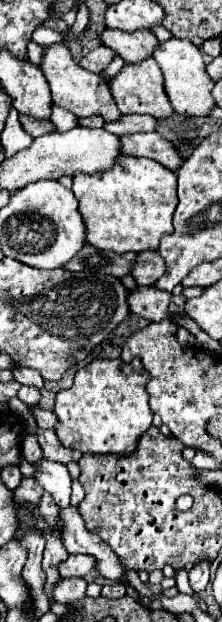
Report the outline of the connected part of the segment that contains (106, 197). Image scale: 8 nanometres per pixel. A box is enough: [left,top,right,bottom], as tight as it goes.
[73,157,177,253]

